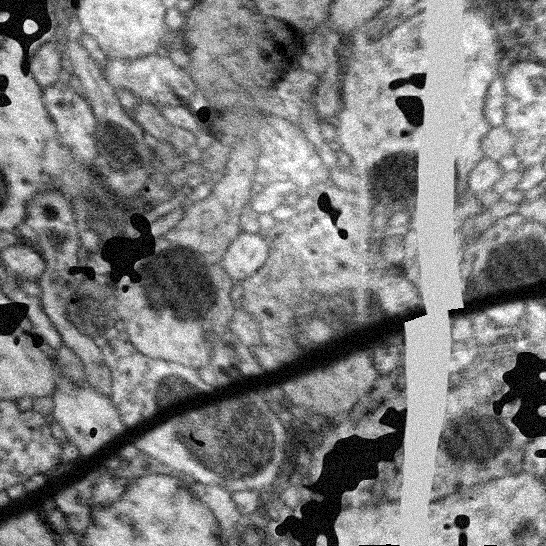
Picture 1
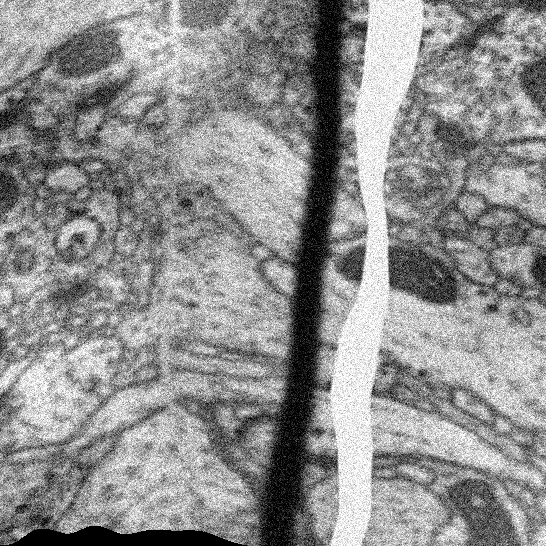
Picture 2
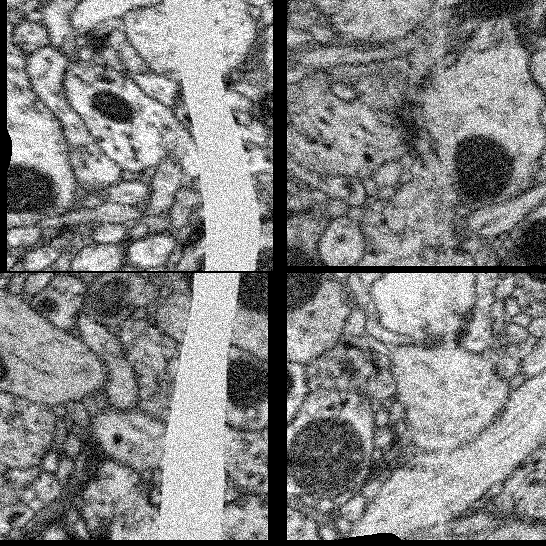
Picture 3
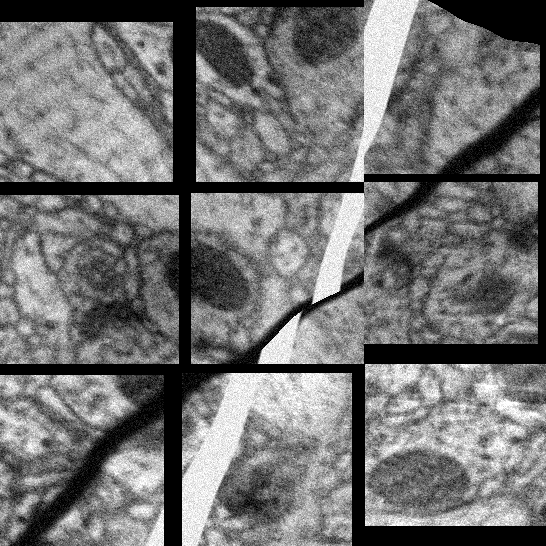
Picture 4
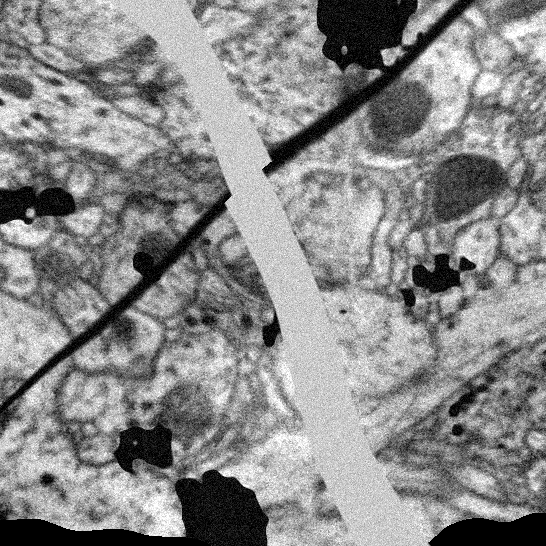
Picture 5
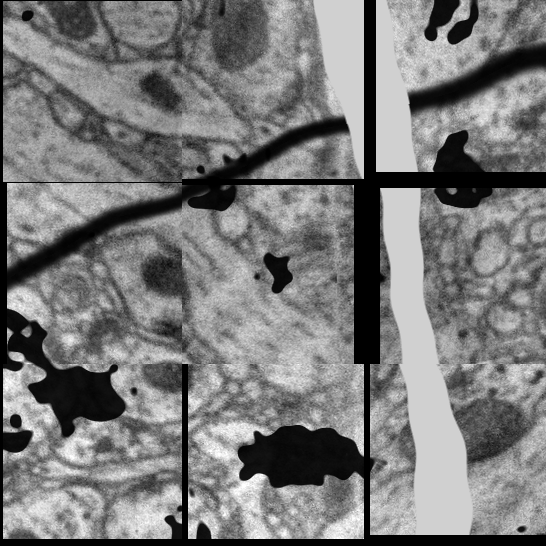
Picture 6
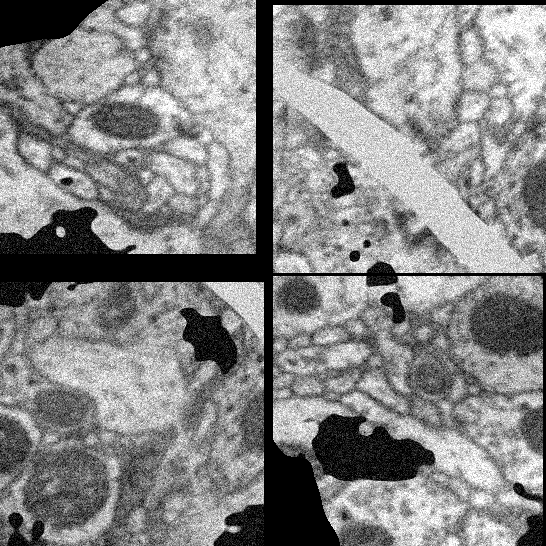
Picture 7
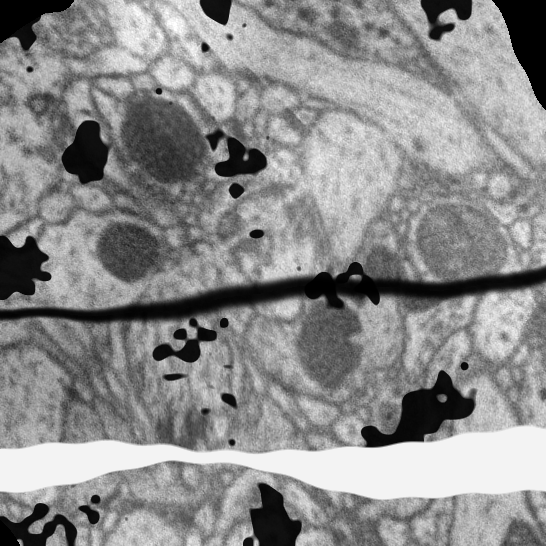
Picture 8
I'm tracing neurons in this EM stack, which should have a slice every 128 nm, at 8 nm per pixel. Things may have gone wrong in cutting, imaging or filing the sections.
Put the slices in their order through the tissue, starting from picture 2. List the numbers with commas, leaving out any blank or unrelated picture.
2, 6, 4, 7, 1, 8, 3, 5

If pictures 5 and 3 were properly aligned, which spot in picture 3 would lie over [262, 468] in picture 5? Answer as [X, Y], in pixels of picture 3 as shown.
[396, 508]

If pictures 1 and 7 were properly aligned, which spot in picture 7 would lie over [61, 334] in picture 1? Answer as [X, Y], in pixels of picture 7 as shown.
[408, 405]

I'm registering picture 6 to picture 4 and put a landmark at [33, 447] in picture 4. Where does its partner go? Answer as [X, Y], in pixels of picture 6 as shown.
[102, 463]

